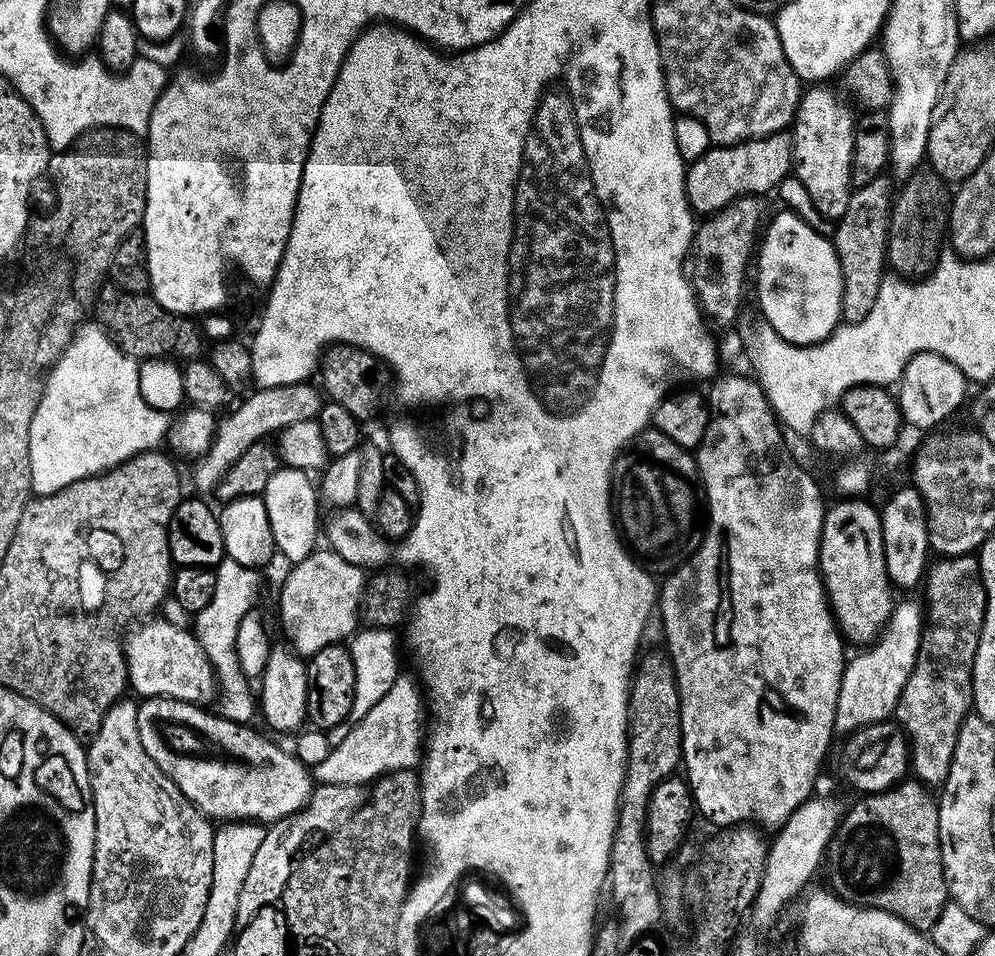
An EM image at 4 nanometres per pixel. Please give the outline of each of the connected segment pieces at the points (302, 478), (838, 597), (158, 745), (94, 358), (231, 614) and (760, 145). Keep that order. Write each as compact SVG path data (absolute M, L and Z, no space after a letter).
M287 466L277 467L276 473L273 474L266 482L262 493L262 499L266 506L266 514L270 518L270 530L274 534L274 542L276 543L276 552L284 555L288 562L295 562L306 558L318 547L316 541L316 527L321 527L322 516L320 520L320 508L316 505L316 492L318 496L318 488L312 485L312 480L307 471L302 468L290 468Z
M840 498L836 505L824 513L824 529L820 535L820 563L818 571L824 581L826 599L834 613L835 623L845 637L852 640L877 639L878 633L888 623L894 607L892 600L893 585L888 578L884 565L884 535L880 525L880 512L872 504L860 500L864 498Z
M146 698L139 705L137 718L146 754L179 786L184 796L211 819L251 820L267 826L300 811L312 799L315 783L311 769L285 747L280 747L280 764L276 764L276 760L248 760L248 756L236 756L236 752L223 748L224 744L218 749L222 756L174 762L174 752L160 732L164 716L152 716L150 699Z
M83 328L43 377L44 392L30 422L31 484L38 496L51 496L77 481L116 468L130 457L159 449L169 431L169 413L150 407L139 392L140 364L136 357L127 356L105 329Z
M224 557L215 568L214 596L202 611L195 613L192 633L199 645L202 646L207 658L211 661L213 671L217 675L222 687L222 700L224 696L223 715L229 720L240 723L249 723L251 717L256 714L256 698L254 690L248 686L249 679L241 670L237 662L236 638L237 626L241 619L251 611L251 600L246 597L247 586L252 585L256 580L257 573L253 569L243 569L240 563Z
M775 134L760 139L736 142L733 148L709 147L699 160L691 161L686 172L688 203L693 213L712 214L729 203L730 197L761 194L777 187L793 167L792 141L787 135Z

